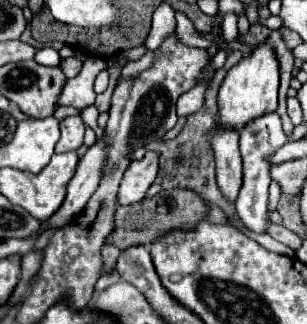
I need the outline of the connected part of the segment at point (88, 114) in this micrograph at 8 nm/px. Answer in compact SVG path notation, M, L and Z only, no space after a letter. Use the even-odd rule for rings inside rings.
M87 107L87 109L83 109L83 111L81 111L81 117L83 117L85 125L87 125L87 127L91 127L91 129L95 131L97 141L99 141L99 139L103 137L103 127L99 127L99 123L97 123L97 115L99 115L99 111L97 111L95 107Z

